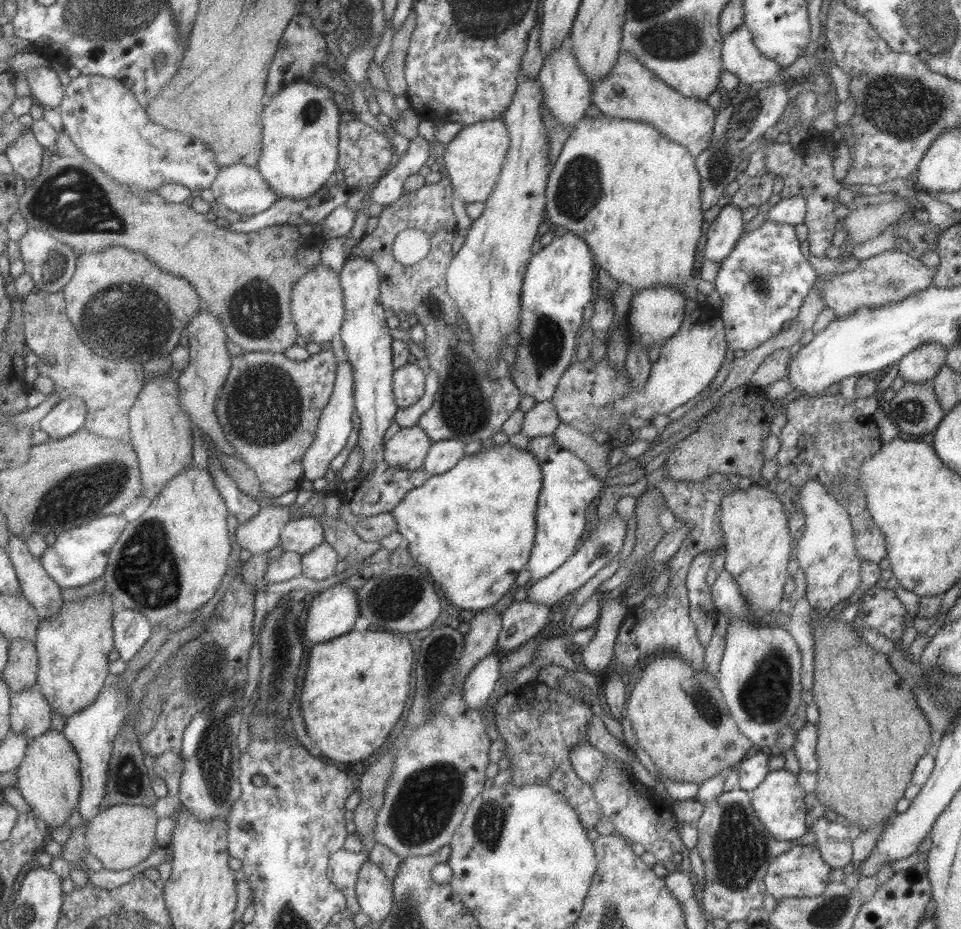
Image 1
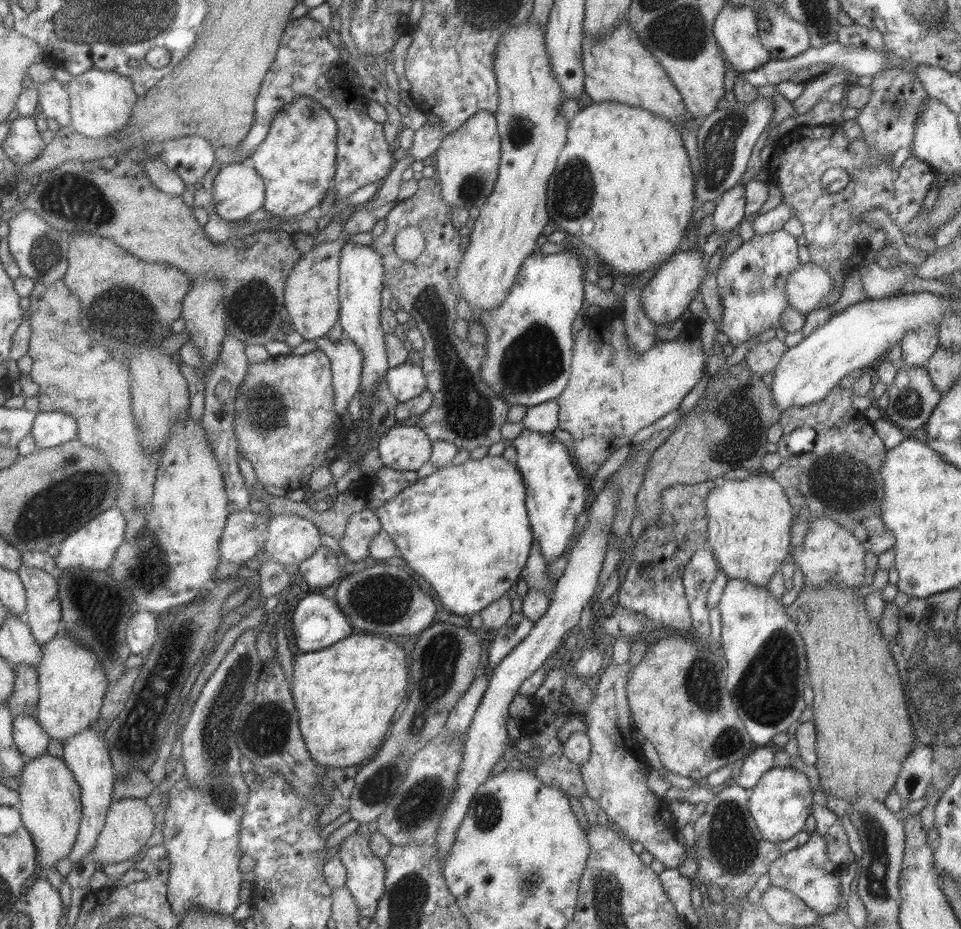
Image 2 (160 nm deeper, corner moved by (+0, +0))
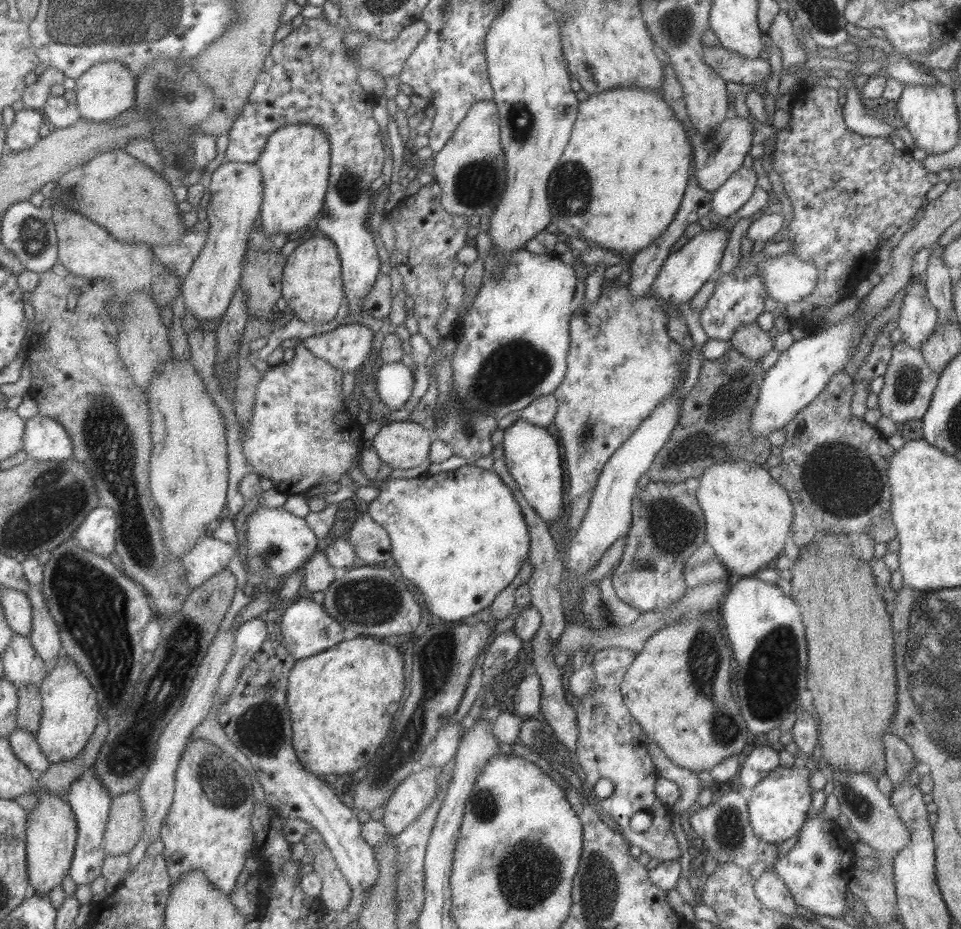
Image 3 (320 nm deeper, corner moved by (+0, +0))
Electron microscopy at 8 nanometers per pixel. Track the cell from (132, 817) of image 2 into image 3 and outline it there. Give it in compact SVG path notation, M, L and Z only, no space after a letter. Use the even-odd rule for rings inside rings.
M124 792L114 796L108 812L102 840L107 855L129 853L141 839L142 810L135 792Z

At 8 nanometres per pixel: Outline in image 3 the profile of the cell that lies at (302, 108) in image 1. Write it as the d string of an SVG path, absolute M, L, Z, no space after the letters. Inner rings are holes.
M312 123L286 124L272 132L257 159L263 183L259 210L263 237L269 234L291 234L305 228L321 214L328 187L330 148L326 134Z

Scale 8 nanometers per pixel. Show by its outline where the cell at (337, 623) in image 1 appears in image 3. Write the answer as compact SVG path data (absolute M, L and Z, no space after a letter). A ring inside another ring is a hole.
M300 597L292 604L285 604L279 620L281 636L283 636L281 643L295 660L319 654L343 641L344 628L327 616L322 605L315 604L310 597Z

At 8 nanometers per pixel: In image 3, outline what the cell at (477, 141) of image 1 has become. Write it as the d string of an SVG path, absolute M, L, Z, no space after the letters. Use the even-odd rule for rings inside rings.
M489 100L474 102L461 119L451 138L434 153L433 180L440 186L440 206L453 214L491 216L501 201L506 185L506 162L500 143L499 119L496 104Z

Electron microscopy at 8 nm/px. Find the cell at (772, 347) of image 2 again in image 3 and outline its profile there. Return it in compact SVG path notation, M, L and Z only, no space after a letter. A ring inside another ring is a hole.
M756 321L740 324L734 328L729 344L751 360L761 360L773 348L772 338L763 331Z

